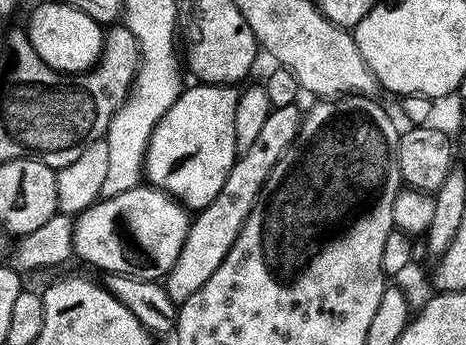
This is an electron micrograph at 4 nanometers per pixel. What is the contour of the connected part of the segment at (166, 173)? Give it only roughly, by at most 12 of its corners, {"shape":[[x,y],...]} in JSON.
{"shape":[[193,84],[150,139],[146,177],[185,209],[236,166],[241,90]]}

